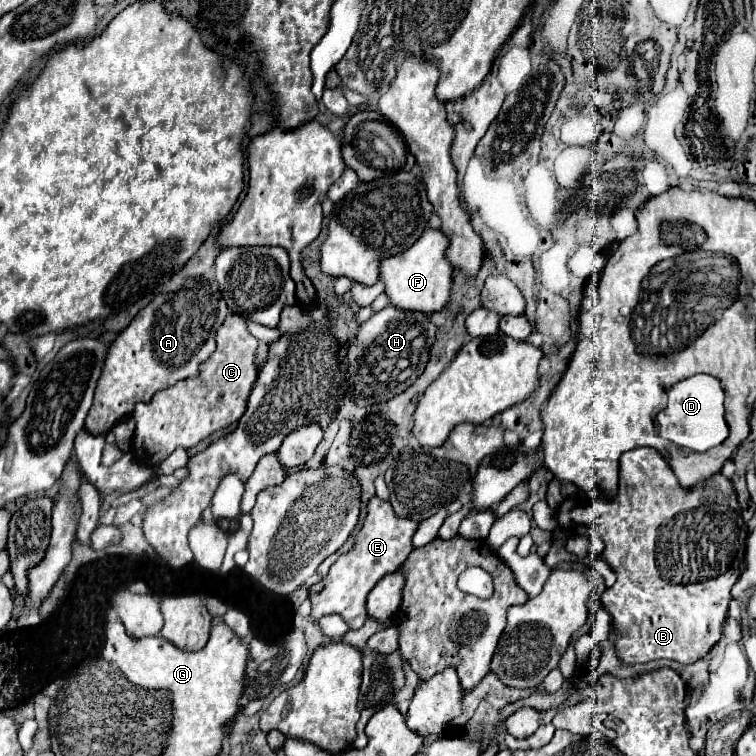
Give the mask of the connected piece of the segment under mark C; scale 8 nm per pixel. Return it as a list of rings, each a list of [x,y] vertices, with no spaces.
[[[228,313],[216,333],[216,351],[202,363],[198,377],[178,381],[174,387],[158,391],[148,403],[138,403],[134,409],[136,431],[132,437],[132,453],[148,467],[156,467],[176,447],[190,449],[210,433],[236,423],[244,411],[248,395],[254,387],[258,371],[254,367],[254,349],[258,339],[246,329],[246,319],[238,313]]]

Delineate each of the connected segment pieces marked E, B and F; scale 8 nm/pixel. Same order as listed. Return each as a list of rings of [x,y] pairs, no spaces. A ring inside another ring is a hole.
[[[374,495],[368,501],[366,519],[354,539],[352,549],[336,559],[336,563],[330,567],[330,573],[320,583],[310,587],[308,599],[312,603],[312,613],[308,621],[318,623],[318,619],[326,615],[340,615],[350,629],[360,629],[368,619],[366,611],[368,593],[384,575],[394,573],[406,561],[410,551],[414,549],[412,535],[416,533],[416,529],[418,529],[416,521],[398,517],[388,501],[382,501]]]
[[[638,447],[620,457],[620,481],[616,497],[584,505],[582,495],[576,493],[558,507],[558,525],[568,535],[596,535],[604,541],[602,559],[610,563],[612,571],[616,573],[616,583],[602,593],[601,603],[612,617],[612,627],[616,631],[614,649],[622,665],[648,663],[662,657],[688,665],[702,659],[720,641],[728,601],[732,599],[730,589],[738,581],[744,567],[748,535],[740,505],[736,501],[736,491],[734,501],[732,491],[732,483],[722,473],[716,473],[702,485],[686,491],[678,485],[670,465],[660,453],[650,447]],[[662,587],[668,589],[668,597],[654,597],[654,591]],[[654,605],[664,611],[654,613]],[[668,607],[674,611],[668,613]]]
[[[426,229],[422,237],[406,249],[406,253],[388,257],[380,265],[380,279],[384,281],[386,297],[390,299],[390,305],[402,311],[420,311],[420,313],[434,313],[440,311],[450,297],[450,285],[452,285],[452,265],[446,259],[446,247],[448,237],[442,231]]]

